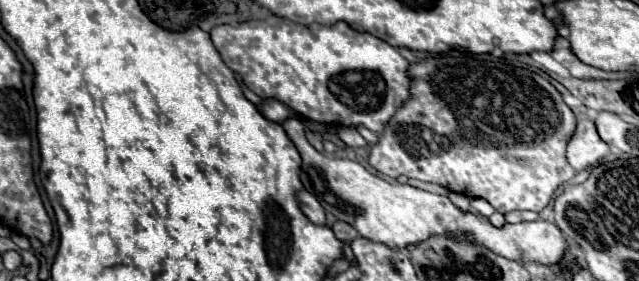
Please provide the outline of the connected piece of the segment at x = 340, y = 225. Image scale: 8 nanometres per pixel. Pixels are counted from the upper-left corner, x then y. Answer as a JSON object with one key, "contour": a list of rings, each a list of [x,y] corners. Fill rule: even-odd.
{"contour":[[[337,220],[337,222],[333,224],[333,232],[335,232],[335,236],[337,236],[341,242],[345,242],[345,244],[359,236],[357,230],[353,230],[353,226],[349,226],[347,222],[341,222],[341,220]]]}

